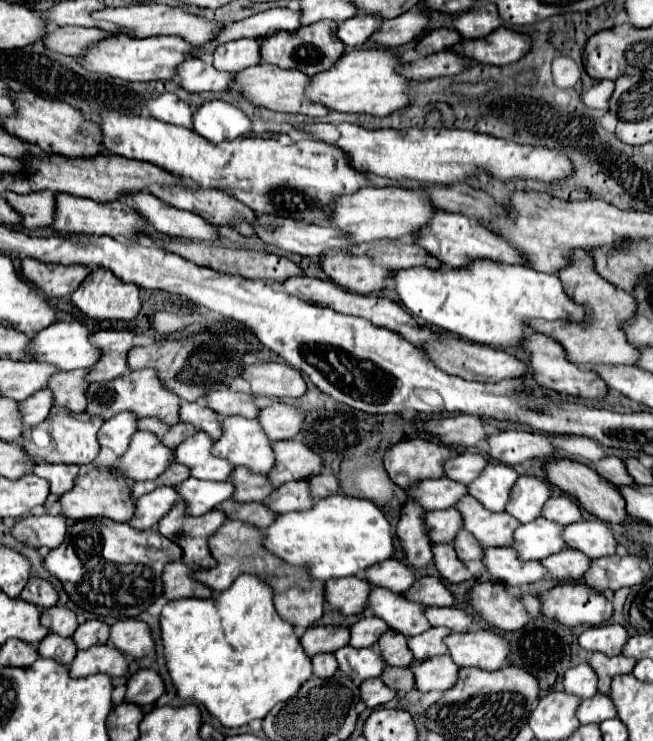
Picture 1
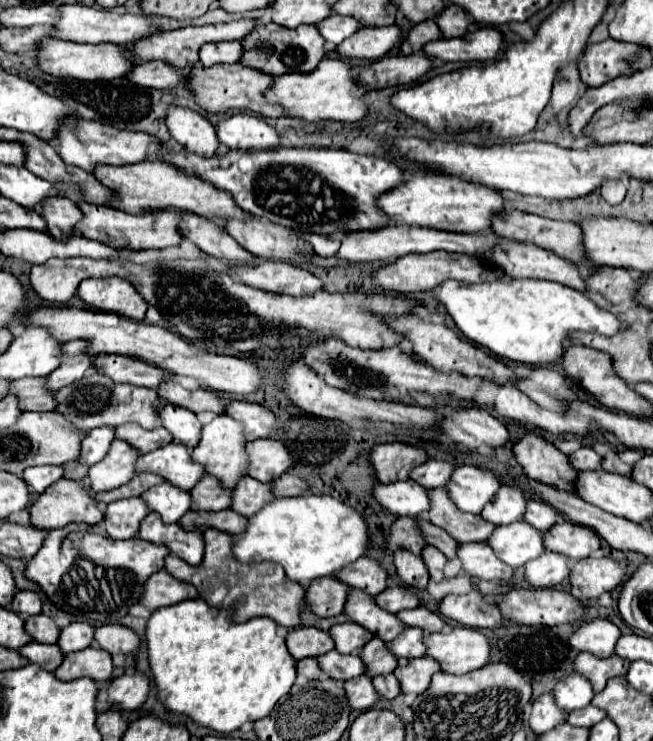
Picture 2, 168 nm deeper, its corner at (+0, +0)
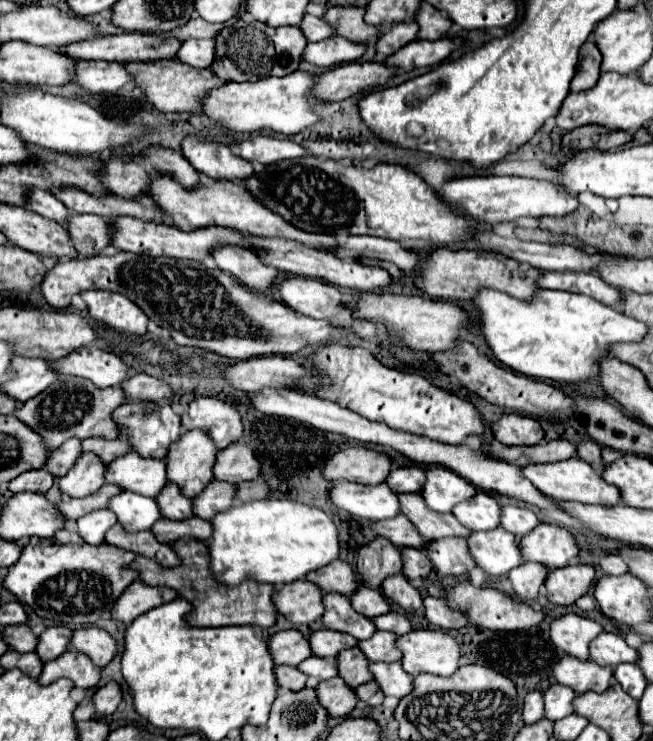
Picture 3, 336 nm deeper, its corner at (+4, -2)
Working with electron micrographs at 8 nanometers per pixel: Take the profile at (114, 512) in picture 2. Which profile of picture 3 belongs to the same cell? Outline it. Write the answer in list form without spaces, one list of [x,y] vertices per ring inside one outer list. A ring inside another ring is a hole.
[[[107,508],[95,510],[77,520],[77,534],[87,544],[103,544],[103,536],[113,524],[115,524],[115,514],[111,510]]]

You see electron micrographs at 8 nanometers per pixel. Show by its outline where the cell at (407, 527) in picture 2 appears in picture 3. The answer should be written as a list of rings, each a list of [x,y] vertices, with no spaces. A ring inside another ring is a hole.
[[[375,538],[357,554],[357,574],[361,582],[381,588],[387,576],[401,572],[401,552],[387,538]]]

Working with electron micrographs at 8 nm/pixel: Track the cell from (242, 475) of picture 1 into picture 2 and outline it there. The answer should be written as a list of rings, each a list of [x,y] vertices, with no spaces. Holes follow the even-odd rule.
[[[205,476],[191,490],[193,508],[191,510],[225,510],[231,506],[233,490],[223,488],[223,484],[215,476]]]

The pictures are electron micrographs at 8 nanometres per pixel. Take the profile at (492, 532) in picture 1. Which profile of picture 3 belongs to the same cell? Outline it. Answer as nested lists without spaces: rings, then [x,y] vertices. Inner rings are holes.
[[[399,494],[399,508],[425,540],[439,540],[445,536],[469,536],[471,532],[457,522],[453,514],[439,514],[425,506],[421,494]]]

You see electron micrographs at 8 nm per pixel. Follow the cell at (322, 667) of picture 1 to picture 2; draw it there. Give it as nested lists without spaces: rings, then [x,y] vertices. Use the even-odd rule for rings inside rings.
[[[303,658],[303,660],[297,660],[297,672],[307,676],[309,680],[317,680],[323,676],[323,670],[319,670],[319,662],[317,658]]]

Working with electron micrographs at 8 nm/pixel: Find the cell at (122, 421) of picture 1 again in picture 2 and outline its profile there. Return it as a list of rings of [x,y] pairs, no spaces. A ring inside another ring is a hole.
[[[101,426],[97,430],[91,430],[89,436],[83,440],[79,462],[89,466],[99,462],[99,458],[103,458],[103,454],[107,454],[107,450],[111,448],[113,440],[115,440],[115,428],[111,426]]]

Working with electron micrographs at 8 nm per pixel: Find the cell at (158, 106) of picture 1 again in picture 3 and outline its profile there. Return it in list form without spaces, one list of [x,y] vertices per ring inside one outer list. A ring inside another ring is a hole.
[[[195,136],[183,140],[181,152],[199,174],[205,174],[211,180],[243,182],[251,172],[255,172],[251,162],[231,152],[229,146],[199,142]]]

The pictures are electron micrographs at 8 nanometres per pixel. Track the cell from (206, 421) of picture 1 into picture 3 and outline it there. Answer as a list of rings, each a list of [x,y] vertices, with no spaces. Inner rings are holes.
[[[127,400],[119,408],[115,408],[111,416],[119,426],[119,434],[125,440],[131,440],[131,450],[143,458],[165,458],[169,446],[181,436],[181,420],[169,404]]]

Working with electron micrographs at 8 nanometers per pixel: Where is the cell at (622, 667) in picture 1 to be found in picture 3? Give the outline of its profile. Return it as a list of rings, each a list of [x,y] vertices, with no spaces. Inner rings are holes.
[[[563,656],[555,668],[553,676],[559,684],[569,686],[575,694],[583,692],[603,692],[611,684],[613,678],[613,668],[611,666],[599,666],[593,664],[591,660],[575,660],[573,656]]]

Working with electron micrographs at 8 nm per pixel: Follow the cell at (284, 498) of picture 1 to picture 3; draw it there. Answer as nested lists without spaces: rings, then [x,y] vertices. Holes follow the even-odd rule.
[[[211,480],[211,484],[207,484],[207,488],[203,488],[199,496],[195,496],[195,516],[209,520],[217,512],[227,510],[233,504],[233,498],[235,498],[233,484]]]

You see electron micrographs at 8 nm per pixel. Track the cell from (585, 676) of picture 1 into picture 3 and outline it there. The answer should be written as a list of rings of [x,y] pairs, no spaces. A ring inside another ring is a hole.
[[[553,684],[543,692],[543,698],[545,698],[545,718],[547,720],[555,722],[555,720],[561,720],[561,718],[573,714],[571,702],[575,698],[575,692],[571,688]]]

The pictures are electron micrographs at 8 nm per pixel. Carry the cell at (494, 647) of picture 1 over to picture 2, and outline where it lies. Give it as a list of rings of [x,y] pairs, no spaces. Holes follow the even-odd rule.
[[[455,626],[445,632],[425,636],[427,654],[435,658],[443,672],[465,674],[487,666],[491,660],[491,644],[485,634],[475,628]]]

